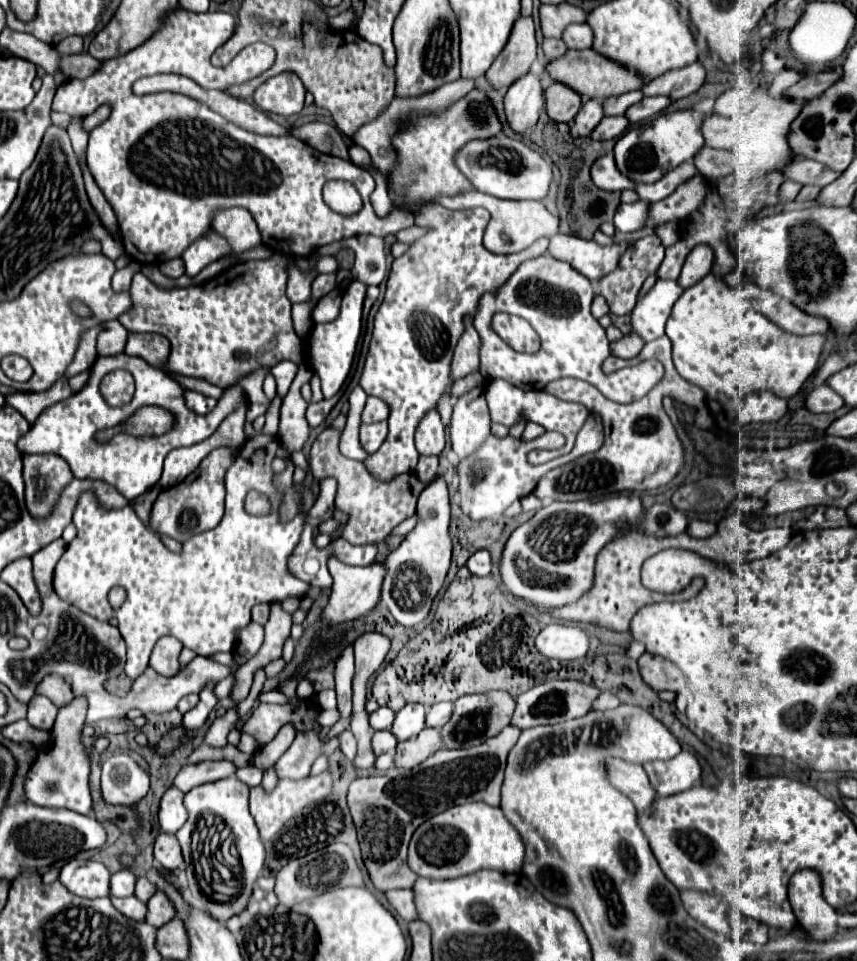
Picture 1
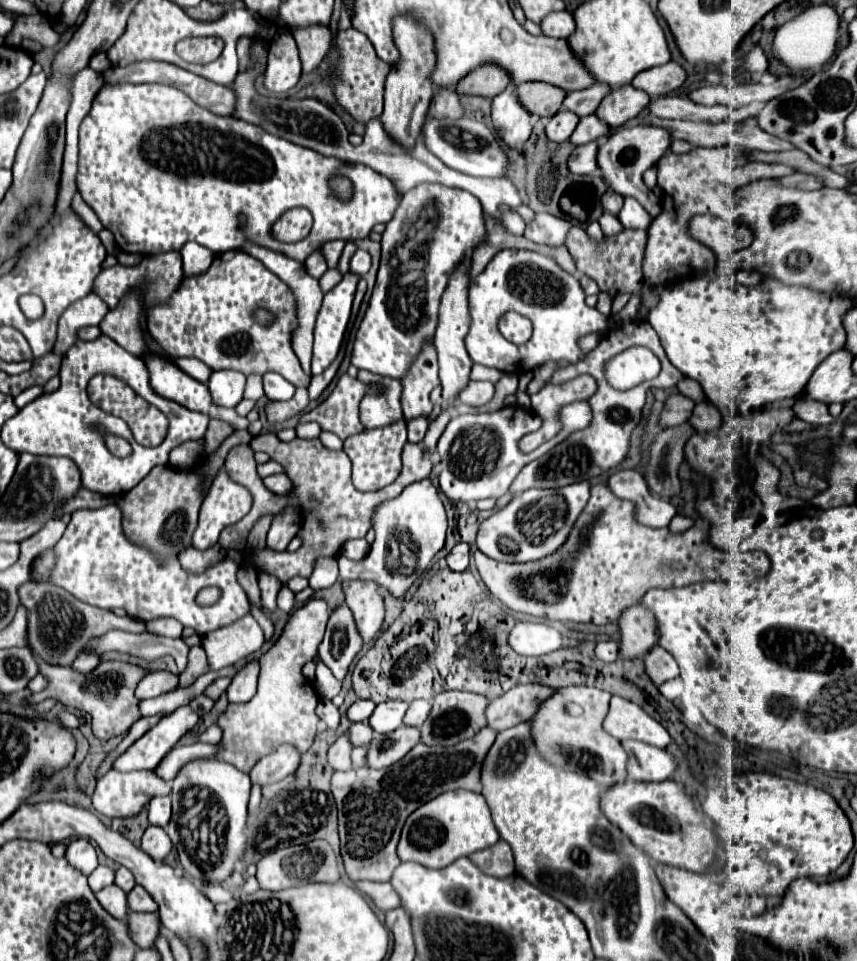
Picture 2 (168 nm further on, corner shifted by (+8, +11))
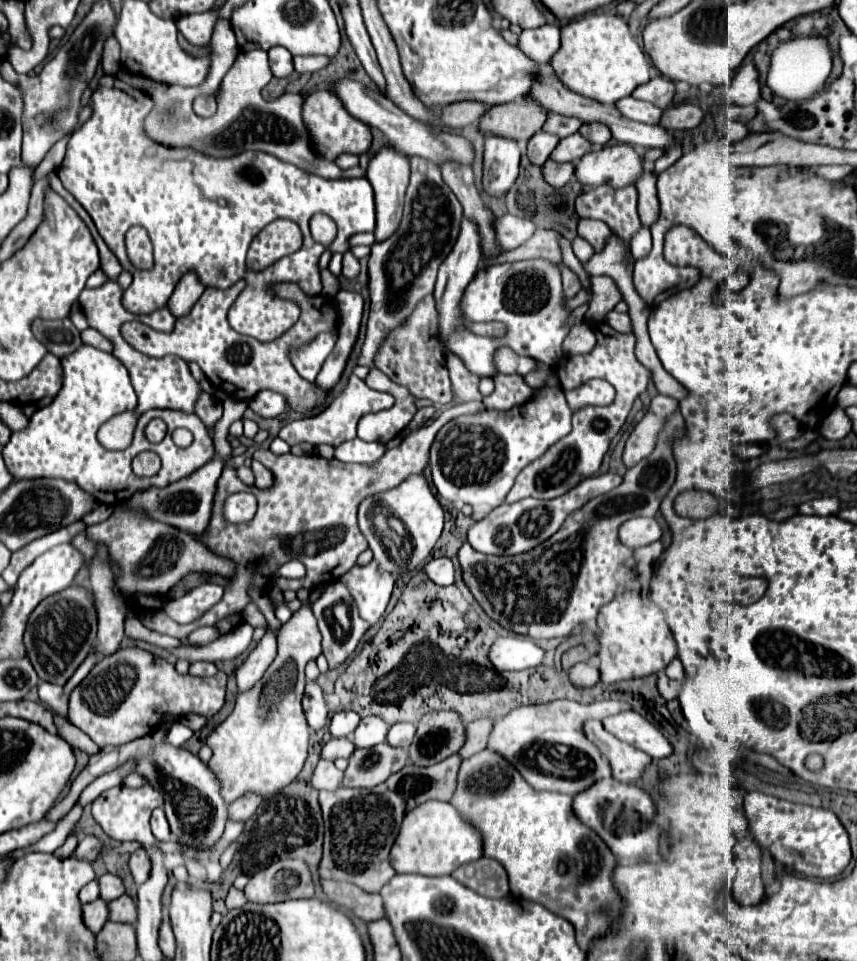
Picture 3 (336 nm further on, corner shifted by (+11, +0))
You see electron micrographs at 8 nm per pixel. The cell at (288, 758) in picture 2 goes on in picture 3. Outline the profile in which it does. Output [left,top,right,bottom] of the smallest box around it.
[230,792,262,820]

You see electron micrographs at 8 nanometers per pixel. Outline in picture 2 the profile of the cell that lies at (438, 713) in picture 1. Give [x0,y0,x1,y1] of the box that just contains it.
[403,701,431,727]

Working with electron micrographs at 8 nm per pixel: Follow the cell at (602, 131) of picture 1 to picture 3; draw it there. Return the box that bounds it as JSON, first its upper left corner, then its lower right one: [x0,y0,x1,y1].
[550,132,592,162]

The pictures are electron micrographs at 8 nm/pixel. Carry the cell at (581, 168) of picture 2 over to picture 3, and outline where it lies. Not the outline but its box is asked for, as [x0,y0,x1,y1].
[544,160,574,188]

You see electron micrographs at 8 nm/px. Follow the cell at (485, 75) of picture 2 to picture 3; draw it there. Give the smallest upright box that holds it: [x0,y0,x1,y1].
[442,100,486,128]

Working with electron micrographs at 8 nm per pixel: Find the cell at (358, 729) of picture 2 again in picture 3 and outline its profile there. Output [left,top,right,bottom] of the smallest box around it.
[322,738,354,760]

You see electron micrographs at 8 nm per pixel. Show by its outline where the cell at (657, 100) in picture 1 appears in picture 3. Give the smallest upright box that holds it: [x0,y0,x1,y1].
[578,122,612,148]

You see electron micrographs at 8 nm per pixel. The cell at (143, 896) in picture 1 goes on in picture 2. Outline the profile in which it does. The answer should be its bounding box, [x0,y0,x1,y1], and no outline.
[115,867,135,893]

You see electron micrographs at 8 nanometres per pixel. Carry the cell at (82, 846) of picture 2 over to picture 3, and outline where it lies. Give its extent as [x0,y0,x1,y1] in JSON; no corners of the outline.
[74,836,102,862]

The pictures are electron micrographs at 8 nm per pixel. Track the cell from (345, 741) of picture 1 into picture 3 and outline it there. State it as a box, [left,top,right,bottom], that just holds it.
[302,682,328,730]

